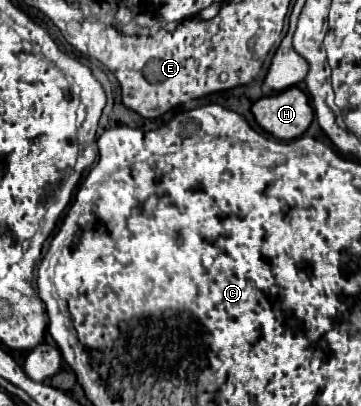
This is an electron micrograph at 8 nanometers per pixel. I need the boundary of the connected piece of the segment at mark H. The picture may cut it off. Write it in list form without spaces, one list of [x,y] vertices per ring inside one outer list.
[[[298,87],[258,99],[252,105],[252,113],[264,131],[284,141],[300,137],[314,119],[308,97]]]

